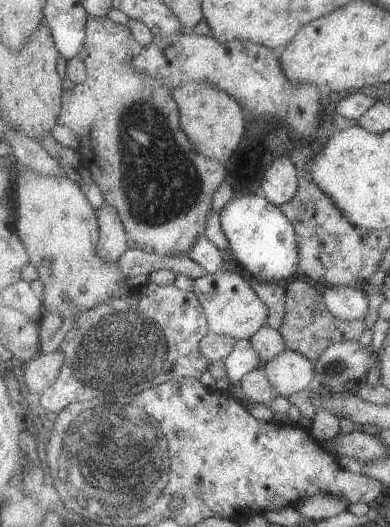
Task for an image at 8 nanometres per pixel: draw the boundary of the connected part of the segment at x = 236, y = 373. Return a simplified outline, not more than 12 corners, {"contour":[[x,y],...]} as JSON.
{"contour":[[238,339],[223,360],[230,391],[239,393],[241,379],[262,367],[249,339]]}

